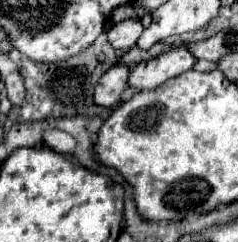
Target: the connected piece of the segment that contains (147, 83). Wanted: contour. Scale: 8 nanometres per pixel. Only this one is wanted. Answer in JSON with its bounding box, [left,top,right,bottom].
[130,45,196,91]

